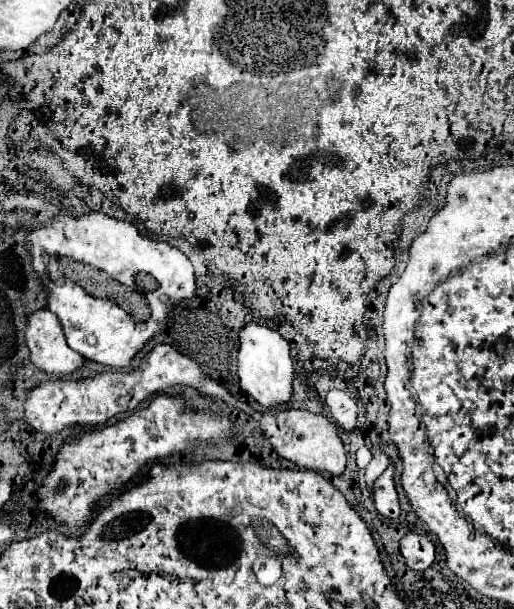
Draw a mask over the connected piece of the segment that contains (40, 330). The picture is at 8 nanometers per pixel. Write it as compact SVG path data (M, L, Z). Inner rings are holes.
M46 308L28 314L24 338L30 348L30 360L54 378L72 374L84 362L84 356L66 344L58 318Z

